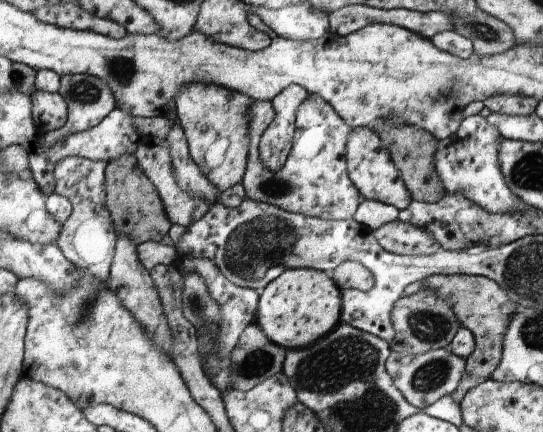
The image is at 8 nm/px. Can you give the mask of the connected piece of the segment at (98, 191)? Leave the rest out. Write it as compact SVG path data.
M81 156L60 159L55 168L55 192L68 198L73 208L56 244L76 268L89 273L95 281L107 284L118 233L107 209L106 168L107 162L103 160L93 161Z

